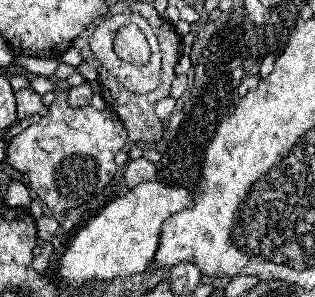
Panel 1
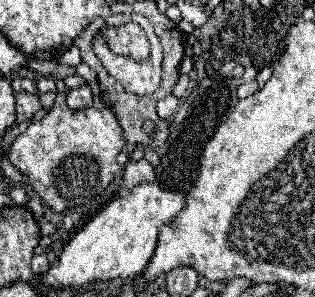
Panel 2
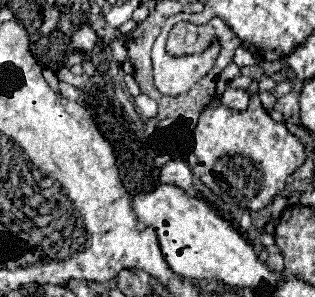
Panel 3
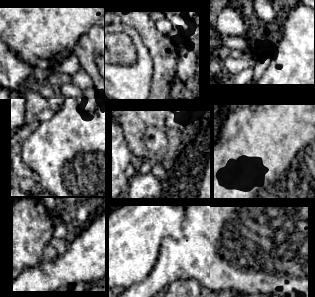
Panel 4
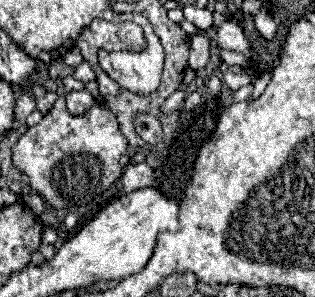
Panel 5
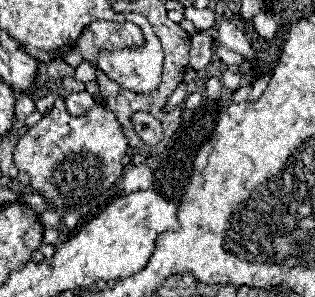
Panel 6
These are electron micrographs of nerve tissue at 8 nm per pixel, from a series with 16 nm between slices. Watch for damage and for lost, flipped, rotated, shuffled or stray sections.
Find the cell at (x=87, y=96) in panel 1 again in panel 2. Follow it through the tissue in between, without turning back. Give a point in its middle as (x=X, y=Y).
(x=81, y=98)

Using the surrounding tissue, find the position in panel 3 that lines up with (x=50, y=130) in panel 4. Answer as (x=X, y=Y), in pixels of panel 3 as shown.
(x=275, y=132)

